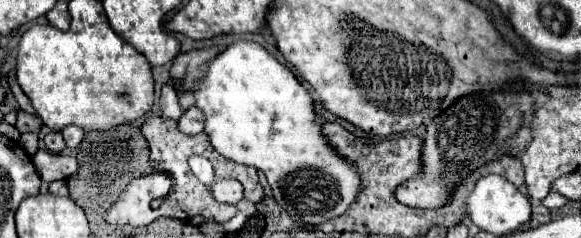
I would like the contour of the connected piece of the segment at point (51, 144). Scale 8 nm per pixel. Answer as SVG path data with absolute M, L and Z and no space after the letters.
M49 132L49 134L45 134L43 142L45 142L47 150L53 152L53 154L59 154L59 152L65 148L65 140L63 140L63 136L61 136L59 132Z

